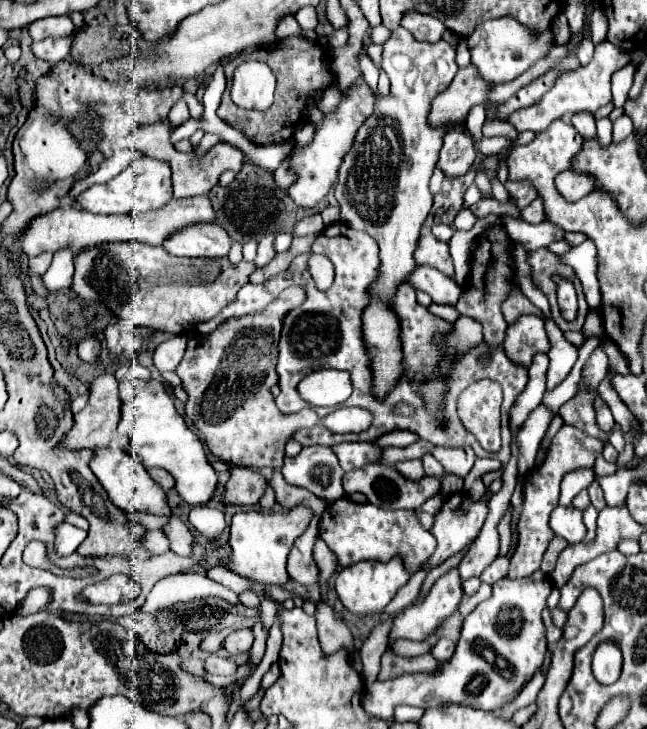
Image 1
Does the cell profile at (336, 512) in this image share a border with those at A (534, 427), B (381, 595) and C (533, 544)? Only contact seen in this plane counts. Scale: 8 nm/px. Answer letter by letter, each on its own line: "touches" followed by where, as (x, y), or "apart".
A: apart
B: touches (382, 561)
C: apart

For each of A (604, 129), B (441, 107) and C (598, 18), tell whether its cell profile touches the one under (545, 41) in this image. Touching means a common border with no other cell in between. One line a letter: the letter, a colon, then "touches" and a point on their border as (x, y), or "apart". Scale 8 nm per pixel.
A: apart
B: touches (479, 74)
C: apart

